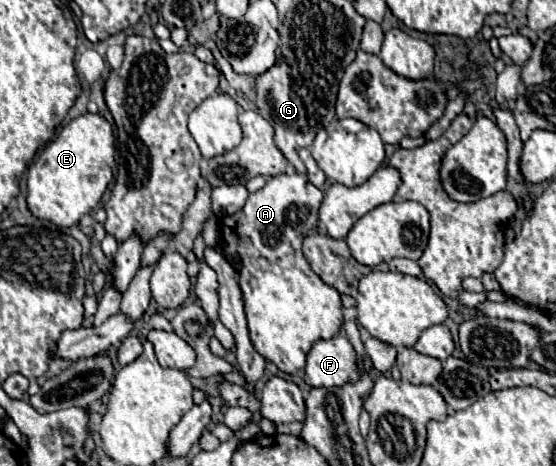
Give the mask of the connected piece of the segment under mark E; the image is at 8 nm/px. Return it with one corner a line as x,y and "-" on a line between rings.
82,114
70,120
56,140
44,146
36,162
28,168
28,208
32,216
50,220
60,228
78,224
84,214
100,202
114,170
112,126
100,114

